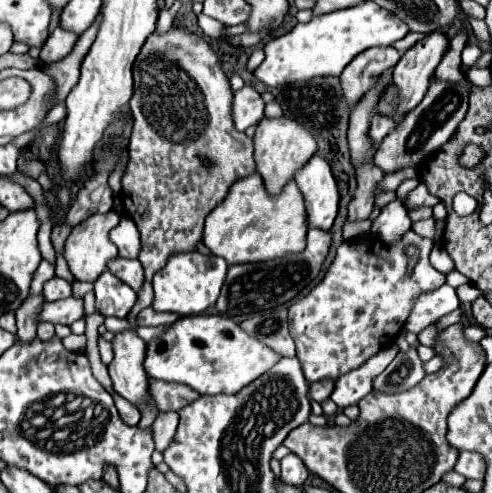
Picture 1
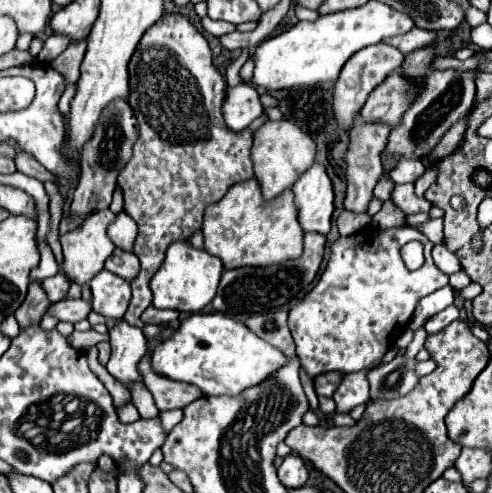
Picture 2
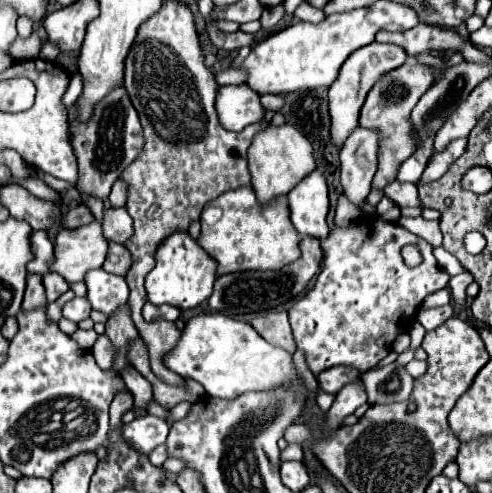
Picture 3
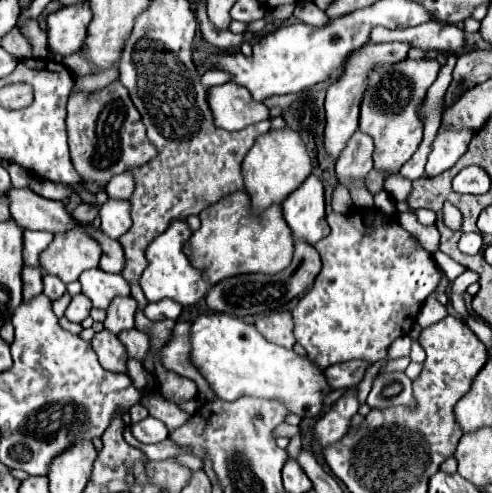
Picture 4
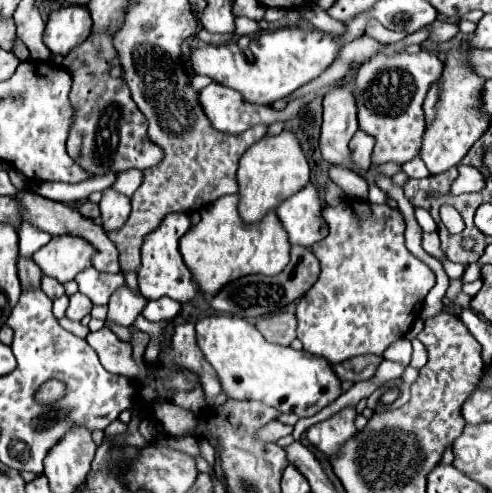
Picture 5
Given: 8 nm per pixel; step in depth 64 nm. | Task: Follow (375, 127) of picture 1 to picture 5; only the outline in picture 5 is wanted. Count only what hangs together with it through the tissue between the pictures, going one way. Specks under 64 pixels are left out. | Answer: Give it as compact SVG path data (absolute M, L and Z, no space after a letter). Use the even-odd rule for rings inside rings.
M358 130L358 132L352 136L352 140L350 140L350 152L352 152L354 166L356 166L358 170L368 170L368 168L370 168L372 148L374 148L372 136L364 134L362 130Z

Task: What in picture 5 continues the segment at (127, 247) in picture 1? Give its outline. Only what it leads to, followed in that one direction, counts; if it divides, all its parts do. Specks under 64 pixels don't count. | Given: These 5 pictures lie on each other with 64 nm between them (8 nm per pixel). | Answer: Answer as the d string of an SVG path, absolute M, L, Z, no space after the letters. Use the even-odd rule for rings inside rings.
M106 188L102 194L104 194L100 200L102 228L106 232L116 232L126 224L130 216L130 198L114 192L112 188Z

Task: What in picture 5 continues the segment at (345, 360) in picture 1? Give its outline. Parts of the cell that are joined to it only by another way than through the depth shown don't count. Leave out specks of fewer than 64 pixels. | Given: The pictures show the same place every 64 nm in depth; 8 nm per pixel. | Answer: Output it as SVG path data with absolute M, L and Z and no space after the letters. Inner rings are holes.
M346 200L342 206L322 210L328 222L328 236L312 246L312 252L320 260L320 276L316 284L300 298L296 308L298 340L314 356L328 360L330 364L344 362L354 356L382 356L384 350L398 338L402 338L420 316L424 298L436 284L434 272L416 258L404 244L404 218L390 206L376 206L370 202Z

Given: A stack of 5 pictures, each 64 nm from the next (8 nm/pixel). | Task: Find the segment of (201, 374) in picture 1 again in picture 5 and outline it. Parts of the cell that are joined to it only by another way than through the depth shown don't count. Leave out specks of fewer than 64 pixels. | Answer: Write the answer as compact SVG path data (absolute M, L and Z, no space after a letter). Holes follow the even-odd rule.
M208 316L196 322L196 342L202 350L206 362L216 370L222 392L232 400L260 400L264 404L272 404L280 408L280 412L292 412L298 418L314 416L324 406L328 406L332 400L340 396L340 380L336 380L332 366L318 356L312 356L304 350L294 350L290 346L278 346L272 342L266 342L266 338L256 330L254 324L246 322L238 316Z

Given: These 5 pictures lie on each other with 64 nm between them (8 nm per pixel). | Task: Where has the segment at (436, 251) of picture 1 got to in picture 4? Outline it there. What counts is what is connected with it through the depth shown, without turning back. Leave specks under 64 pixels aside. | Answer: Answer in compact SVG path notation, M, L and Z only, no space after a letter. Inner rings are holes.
M434 252L432 254L434 256L434 260L436 260L436 264L440 266L440 270L448 276L448 280L454 280L456 276L460 276L466 268L464 266L460 266L456 260L452 260L452 258L448 258L448 254L444 254L444 252Z

